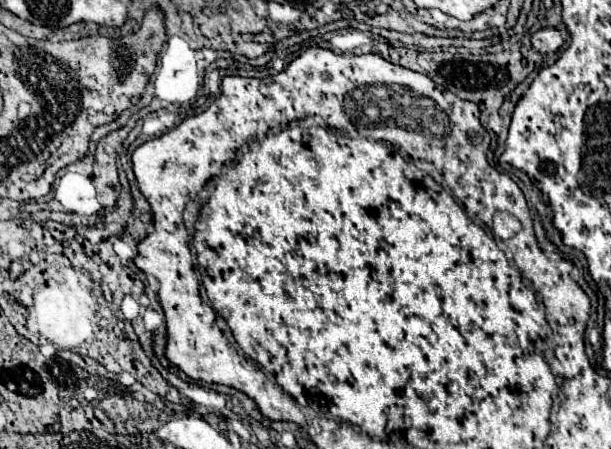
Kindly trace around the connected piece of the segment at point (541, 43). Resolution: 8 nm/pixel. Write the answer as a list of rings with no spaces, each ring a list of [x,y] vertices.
[[[545,27],[545,29],[539,29],[537,33],[533,33],[531,45],[533,45],[535,51],[549,55],[549,53],[555,53],[563,45],[563,37],[557,29]]]

